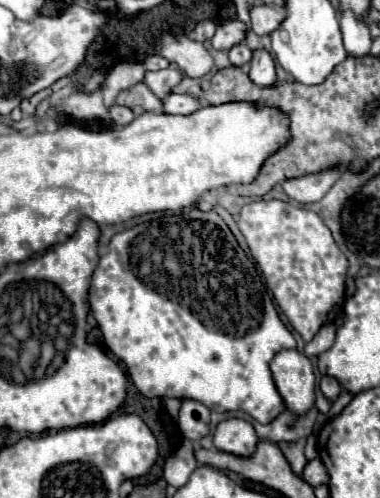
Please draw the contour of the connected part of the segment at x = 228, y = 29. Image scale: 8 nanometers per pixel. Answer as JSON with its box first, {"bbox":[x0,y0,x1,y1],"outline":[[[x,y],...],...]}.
{"bbox":[211,19,247,51],"outline":[[[229,19],[222,21],[217,26],[217,33],[211,39],[211,45],[219,51],[229,51],[231,47],[239,45],[245,41],[247,27],[239,19]]]}

